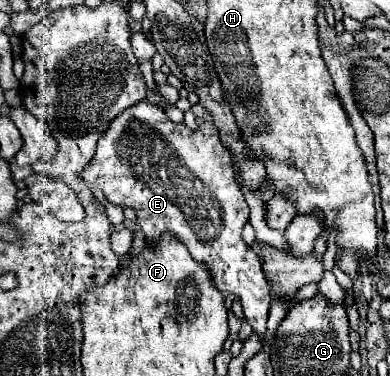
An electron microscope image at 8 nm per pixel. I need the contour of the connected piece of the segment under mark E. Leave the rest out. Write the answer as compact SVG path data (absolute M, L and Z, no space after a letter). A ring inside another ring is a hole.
M149 101L135 103L133 107L129 107L129 111L121 111L121 115L117 115L117 119L109 123L105 135L101 135L97 143L95 157L81 171L81 177L89 183L89 187L97 185L111 203L125 205L127 201L137 211L139 227L147 243L151 243L149 249L157 245L157 241L165 231L173 233L189 249L191 257L207 267L213 285L221 293L233 293L241 299L245 321L253 327L255 333L265 335L267 313L275 295L269 287L269 281L265 279L259 257L255 255L253 247L247 245L241 237L243 225L249 221L249 205L243 197L241 185L237 185L235 181L231 155L221 145L219 131L205 111L203 111L203 125L197 131L191 131L189 127L185 127L185 123L181 125L171 123L167 115L153 103Z

